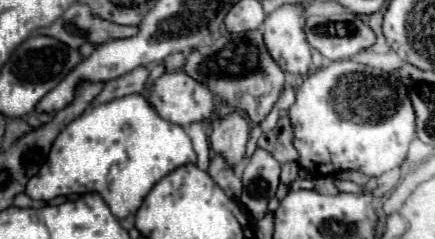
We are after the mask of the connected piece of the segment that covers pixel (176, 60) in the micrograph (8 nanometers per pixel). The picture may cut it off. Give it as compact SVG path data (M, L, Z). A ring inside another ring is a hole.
M174 53L174 55L166 57L162 63L164 63L164 67L166 67L168 73L180 71L180 69L184 67L184 63L186 63L186 55L184 55L184 53Z

